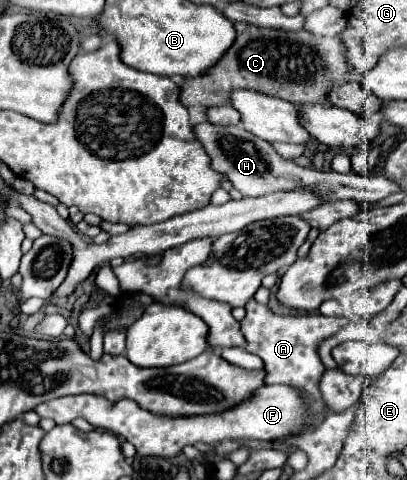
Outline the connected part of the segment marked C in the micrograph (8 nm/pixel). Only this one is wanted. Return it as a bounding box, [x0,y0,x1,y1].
[179,23,349,107]

